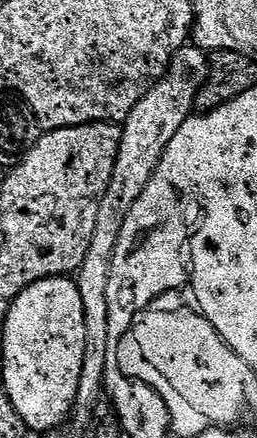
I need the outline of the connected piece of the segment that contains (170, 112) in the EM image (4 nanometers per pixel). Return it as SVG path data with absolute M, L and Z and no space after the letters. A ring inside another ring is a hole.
M195 45L180 47L178 53L171 58L171 64L165 74L150 87L145 97L122 120L113 175L94 204L82 265L73 277L73 289L82 318L93 316L98 307L100 309L106 304L108 269L123 220L147 188L148 181L158 167L169 141L176 136L177 130L194 110L198 100L198 86L207 79L211 68L211 61L208 61L206 55L208 54L202 48Z

